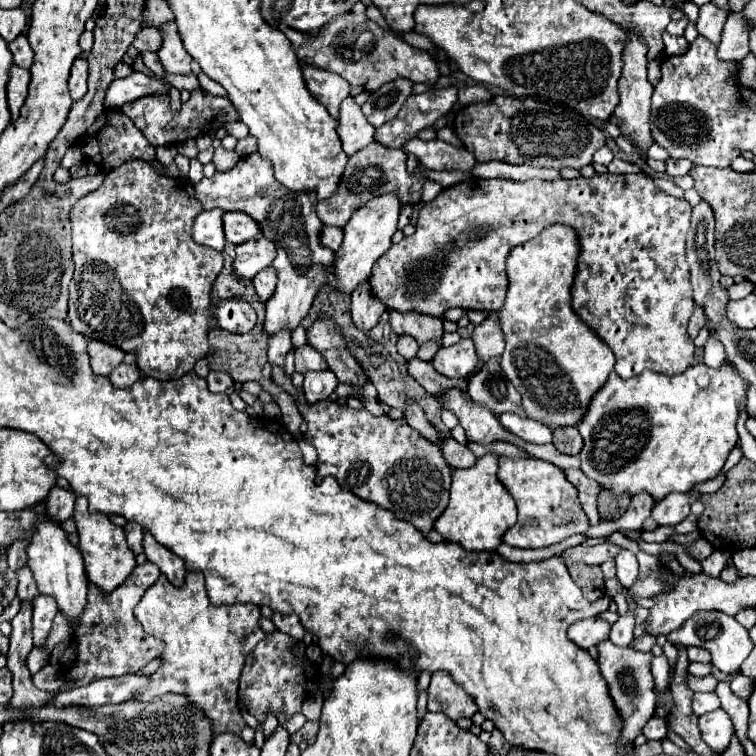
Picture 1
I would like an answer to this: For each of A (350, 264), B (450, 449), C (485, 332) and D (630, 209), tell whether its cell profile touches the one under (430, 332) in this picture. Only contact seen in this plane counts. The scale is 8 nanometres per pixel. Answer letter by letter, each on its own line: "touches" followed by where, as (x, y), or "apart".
A: apart
B: apart
C: apart
D: touches (416, 311)

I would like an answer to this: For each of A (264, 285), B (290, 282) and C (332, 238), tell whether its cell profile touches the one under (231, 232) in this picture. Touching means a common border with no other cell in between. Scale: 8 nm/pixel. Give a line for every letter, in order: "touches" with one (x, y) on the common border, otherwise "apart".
A: apart
B: touches (250, 217)
C: apart

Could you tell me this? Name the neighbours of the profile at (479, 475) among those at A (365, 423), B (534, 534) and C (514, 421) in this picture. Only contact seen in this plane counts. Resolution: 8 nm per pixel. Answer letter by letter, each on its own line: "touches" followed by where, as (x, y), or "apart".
A: touches (448, 500)
B: touches (510, 495)
C: apart

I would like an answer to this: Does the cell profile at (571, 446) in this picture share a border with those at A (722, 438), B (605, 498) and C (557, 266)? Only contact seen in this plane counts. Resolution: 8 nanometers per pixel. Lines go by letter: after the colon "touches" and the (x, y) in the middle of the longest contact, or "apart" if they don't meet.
A: touches (582, 439)
B: apart
C: touches (565, 427)

